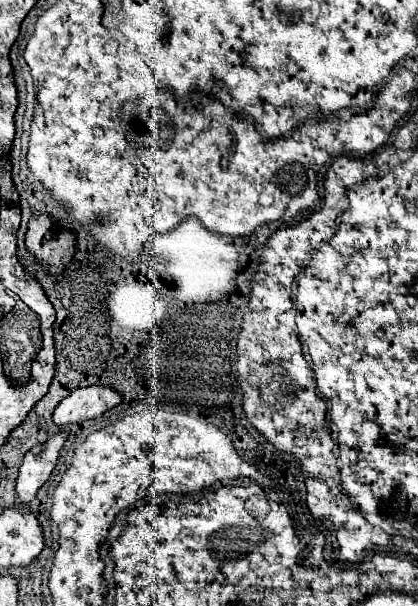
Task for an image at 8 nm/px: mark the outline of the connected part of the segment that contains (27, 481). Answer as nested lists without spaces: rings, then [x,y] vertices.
[[[60,432],[52,436],[46,444],[40,444],[26,452],[16,480],[16,496],[20,508],[26,508],[36,498],[38,488],[48,480],[50,472],[58,462],[58,452],[66,442],[66,436],[68,436],[66,432]]]

